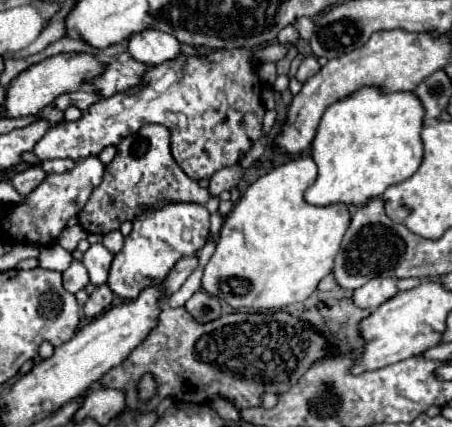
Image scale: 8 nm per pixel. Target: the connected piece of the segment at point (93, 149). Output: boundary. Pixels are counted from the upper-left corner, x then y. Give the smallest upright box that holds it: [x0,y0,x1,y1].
[33,48,265,180]

